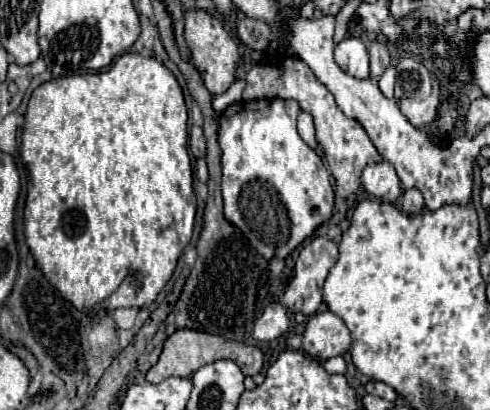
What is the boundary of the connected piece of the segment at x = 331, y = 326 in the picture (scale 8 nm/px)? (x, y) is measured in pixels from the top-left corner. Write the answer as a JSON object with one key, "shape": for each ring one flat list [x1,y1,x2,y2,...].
{"shape":[[331,310,317,312,307,320,303,332,303,350,313,358,333,358,343,356,351,348,351,334,345,322]]}

